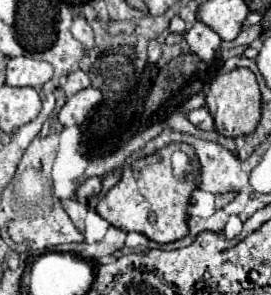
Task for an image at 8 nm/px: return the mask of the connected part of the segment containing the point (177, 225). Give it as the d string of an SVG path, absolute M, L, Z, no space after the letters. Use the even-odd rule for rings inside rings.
M170 144L152 156L134 160L130 168L124 170L122 180L98 202L96 210L106 222L110 222L120 230L138 232L154 242L168 244L188 234L188 204L198 184L200 184L200 162L198 156L194 154L194 148L188 144ZM176 150L188 156L188 170L180 178L172 174L172 162L170 162Z

